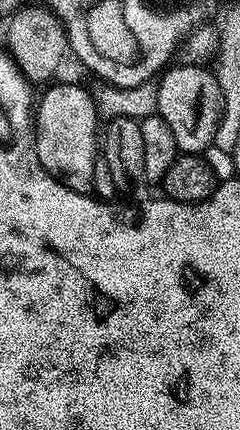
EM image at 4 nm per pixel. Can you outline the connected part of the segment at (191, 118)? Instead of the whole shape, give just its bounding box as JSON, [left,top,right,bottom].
[155,64,224,155]

